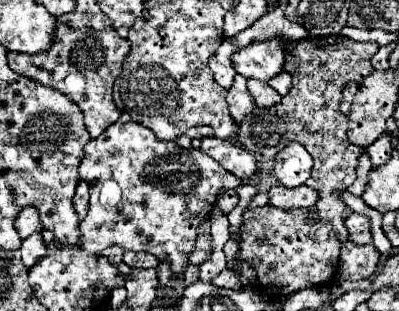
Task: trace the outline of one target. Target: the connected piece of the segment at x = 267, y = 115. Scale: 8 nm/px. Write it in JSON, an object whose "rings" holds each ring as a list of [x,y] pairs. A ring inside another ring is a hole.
{"rings":[[[341,35],[323,39],[301,39],[285,43],[283,69],[293,77],[293,85],[281,103],[271,107],[253,107],[253,111],[241,121],[235,135],[249,153],[259,153],[273,159],[283,149],[283,137],[287,141],[299,141],[313,157],[313,177],[309,179],[313,189],[319,191],[319,201],[313,207],[323,223],[331,223],[337,229],[337,239],[347,239],[343,225],[345,203],[337,197],[339,191],[347,189],[355,181],[355,165],[361,155],[361,147],[347,141],[347,117],[339,111],[341,91],[347,81],[363,81],[371,75],[371,57],[377,53],[379,43],[375,41],[351,41]],[[283,127],[283,137],[281,137]]]}

